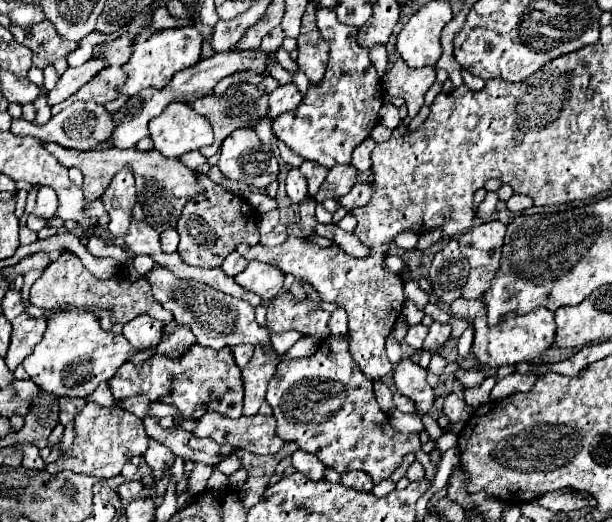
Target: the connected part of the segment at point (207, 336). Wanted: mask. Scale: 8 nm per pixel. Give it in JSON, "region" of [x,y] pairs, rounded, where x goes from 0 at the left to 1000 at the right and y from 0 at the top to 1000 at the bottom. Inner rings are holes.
{"region":[[[252,510],[242,525],[248,544],[252,571],[284,602],[284,613],[294,621],[310,621],[324,659],[337,667],[363,667],[363,663],[386,663],[386,659],[415,659],[428,663],[435,674],[444,670],[441,659],[441,636],[425,625],[415,609],[415,590],[408,579],[382,571],[376,563],[356,559],[343,548],[327,548],[324,540],[307,540],[288,533],[278,517],[268,517],[265,510]]]}

